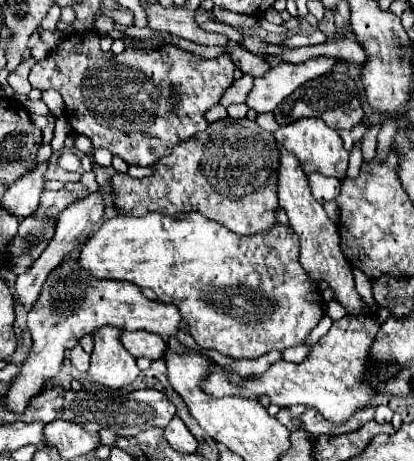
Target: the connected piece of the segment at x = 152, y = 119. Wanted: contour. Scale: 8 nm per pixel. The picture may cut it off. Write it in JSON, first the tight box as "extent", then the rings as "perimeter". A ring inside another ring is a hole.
{"extent":[29,32,235,166],"perimeter":[[[79,32],[67,36],[51,54],[39,60],[29,74],[29,82],[33,88],[57,90],[65,100],[65,114],[73,116],[69,120],[71,128],[79,134],[85,134],[93,142],[95,148],[107,148],[113,156],[123,158],[129,166],[151,166],[153,160],[167,156],[173,150],[177,140],[189,140],[197,132],[207,128],[205,112],[215,106],[224,92],[234,80],[235,64],[229,54],[223,54],[215,60],[203,60],[187,50],[181,50],[173,44],[165,44],[161,50],[145,50],[145,48],[125,48],[121,54],[103,52],[99,46],[97,32]],[[175,86],[181,94],[181,102],[175,108],[169,108],[169,88]]]}

